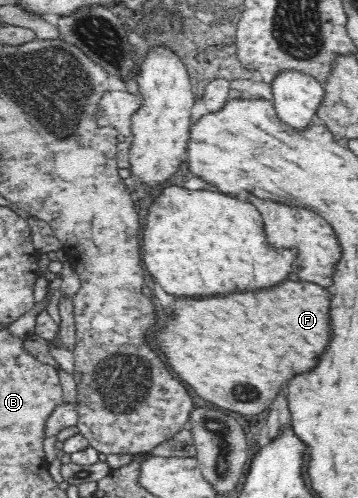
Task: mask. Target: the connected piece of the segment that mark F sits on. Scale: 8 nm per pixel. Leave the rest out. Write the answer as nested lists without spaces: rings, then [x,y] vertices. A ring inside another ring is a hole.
[[[290,279],[254,292],[238,291],[214,298],[174,297],[174,310],[168,311],[164,326],[153,332],[153,341],[164,352],[169,368],[175,370],[202,400],[225,412],[252,416],[270,409],[284,382],[317,366],[331,339],[330,301],[326,288]]]

